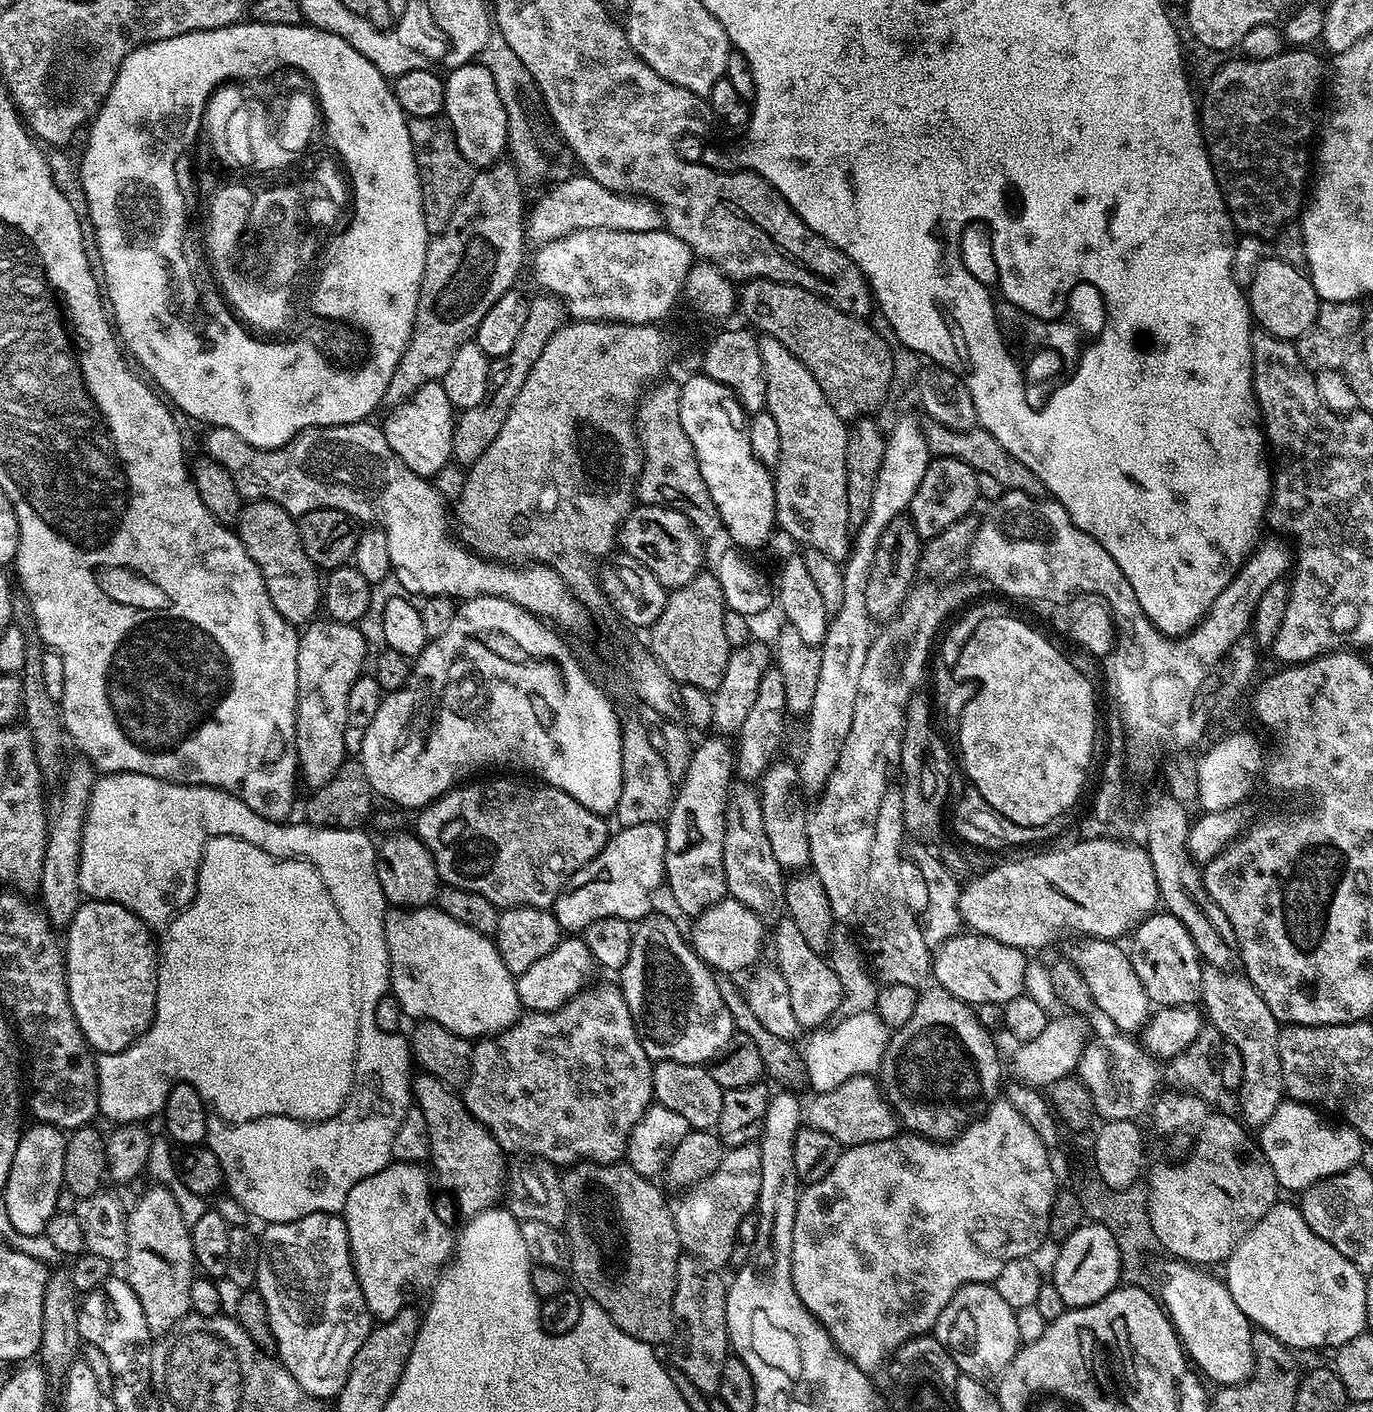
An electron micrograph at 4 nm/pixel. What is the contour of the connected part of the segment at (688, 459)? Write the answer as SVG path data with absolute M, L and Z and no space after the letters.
M664 383L655 387L651 393L653 396L649 395L643 401L638 412L644 470L636 485L636 495L640 504L661 504L663 508L678 510L696 527L701 537L709 538L722 528L718 506L714 506L714 498L710 498L710 490L706 490L706 482L702 482L702 470L698 466L694 446L690 438L686 438L686 430L682 430L680 384Z

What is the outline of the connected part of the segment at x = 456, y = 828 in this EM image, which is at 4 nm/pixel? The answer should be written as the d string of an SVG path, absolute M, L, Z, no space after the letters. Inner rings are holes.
M484 780L481 784L468 783L472 782L464 782L457 787L448 789L437 800L427 804L425 808L419 809L417 816L420 817L416 820L414 832L426 846L428 853L434 858L436 872L444 884L458 886L462 890L474 890L474 894L482 894L482 898L490 898L490 902L501 910L506 908L551 909L569 878L578 870L582 870L582 866L589 864L604 849L605 844L608 843L610 829L608 829L607 822L604 821L607 819L599 812L586 810L586 806L582 806L577 800L570 798L570 794L566 794L562 790L541 786L536 782L519 784L516 780Z

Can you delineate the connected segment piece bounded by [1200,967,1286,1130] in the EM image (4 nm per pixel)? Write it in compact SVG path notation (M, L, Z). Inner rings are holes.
M1205 967L1200 999L1211 1027L1218 1029L1225 1041L1234 1045L1238 1054L1242 1054L1242 1086L1238 1089L1238 1116L1249 1129L1259 1130L1266 1122L1270 1122L1270 1114L1278 1110L1286 1096L1282 1062L1278 1058L1282 1025L1274 1018L1274 1014L1270 1014L1270 1006L1266 1006L1262 994L1258 994L1254 985L1243 975L1234 975L1236 974L1222 968Z

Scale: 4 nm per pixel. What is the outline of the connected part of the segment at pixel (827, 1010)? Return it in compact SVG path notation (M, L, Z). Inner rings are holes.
M780 918L775 921L776 924L776 960L775 967L780 969L782 978L786 978L786 987L790 990L790 1006L794 1010L794 1018L798 1018L801 1029L815 1030L825 1027L831 1021L834 1010L843 1000L842 984L838 980L834 970L827 959L821 953L815 952L802 938L798 925L793 920Z

